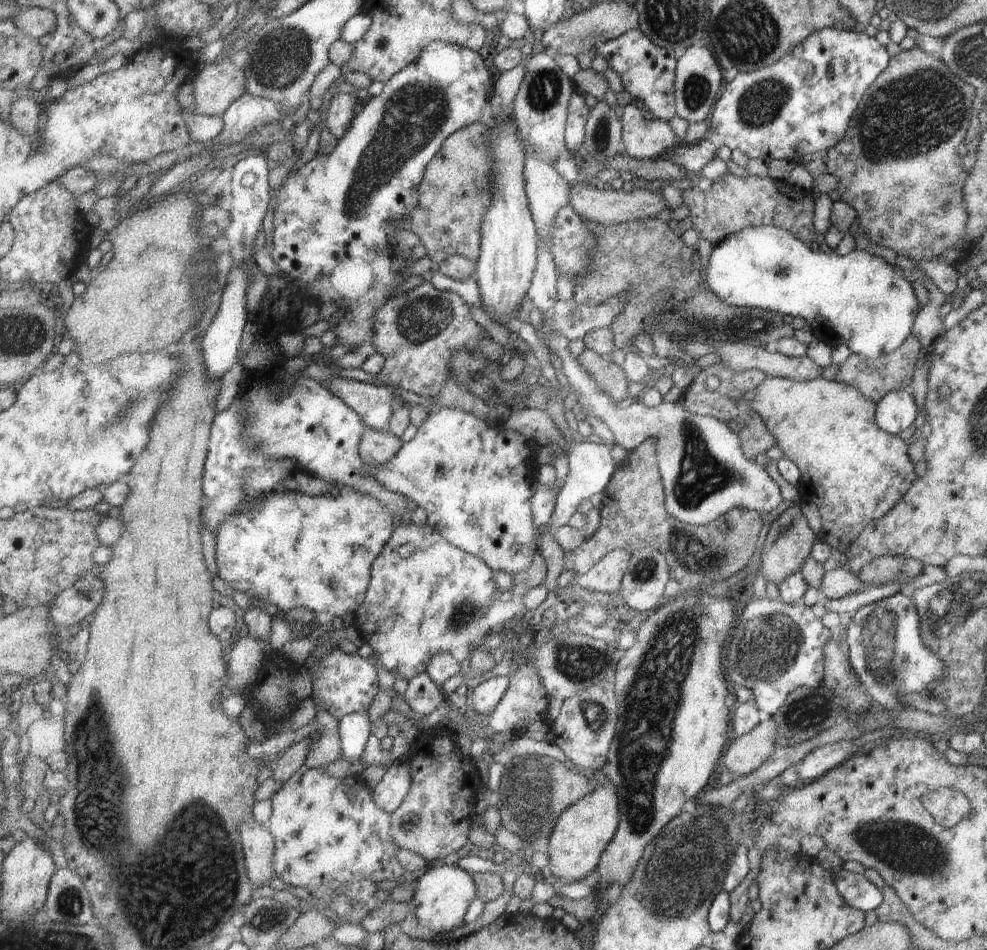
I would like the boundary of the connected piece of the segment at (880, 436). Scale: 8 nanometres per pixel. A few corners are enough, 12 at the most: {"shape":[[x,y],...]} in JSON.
{"shape":[[824,377],[743,395],[846,552],[917,479],[876,403]]}

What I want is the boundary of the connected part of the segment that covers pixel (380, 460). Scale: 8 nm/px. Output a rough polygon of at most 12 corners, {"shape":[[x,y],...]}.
{"shape":[[369,427],[360,454],[384,466],[402,450],[403,437]]}

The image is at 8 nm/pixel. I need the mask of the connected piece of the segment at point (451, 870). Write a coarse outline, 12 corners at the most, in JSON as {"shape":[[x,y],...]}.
{"shape":[[455,859],[416,882],[419,921],[437,933],[465,923],[479,898]]}

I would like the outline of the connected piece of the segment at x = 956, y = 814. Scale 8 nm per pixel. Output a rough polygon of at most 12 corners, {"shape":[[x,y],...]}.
{"shape":[[936,788],[920,802],[944,828],[971,812],[958,788]]}

